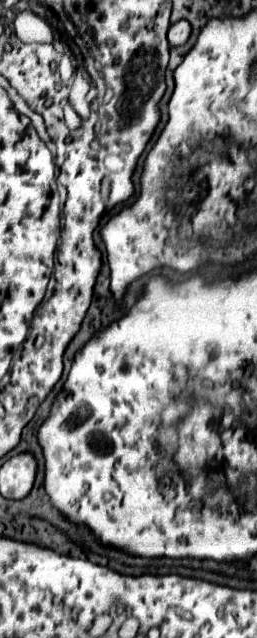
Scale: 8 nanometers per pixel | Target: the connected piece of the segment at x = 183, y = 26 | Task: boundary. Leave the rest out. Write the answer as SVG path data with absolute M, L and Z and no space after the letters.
M179 20L175 22L169 32L167 32L167 40L171 46L183 46L183 42L187 42L191 34L191 28L189 28L189 22L187 20Z

